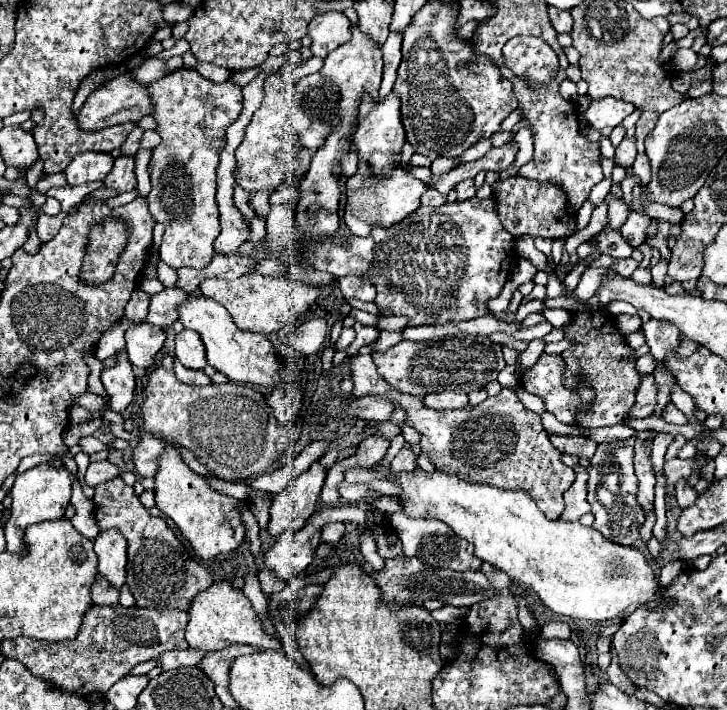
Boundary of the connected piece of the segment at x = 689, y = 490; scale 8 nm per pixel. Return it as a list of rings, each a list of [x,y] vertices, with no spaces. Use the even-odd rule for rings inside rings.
[[[681,479],[681,481],[675,485],[675,497],[677,497],[679,507],[685,509],[687,505],[693,505],[693,503],[695,503],[697,491],[687,483],[687,479]]]

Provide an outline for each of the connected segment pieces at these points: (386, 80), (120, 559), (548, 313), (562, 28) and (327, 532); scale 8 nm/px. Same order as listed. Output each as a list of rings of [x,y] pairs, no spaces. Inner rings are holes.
[[[389,33],[385,45],[381,47],[383,51],[383,61],[385,61],[385,67],[383,67],[383,81],[381,81],[381,87],[379,87],[379,97],[383,99],[385,95],[391,93],[393,89],[393,83],[395,83],[395,75],[397,75],[397,67],[401,63],[401,33]]]
[[[119,529],[99,531],[95,539],[95,553],[99,557],[99,573],[107,577],[115,589],[121,589],[125,585],[127,541]]]
[[[545,307],[543,315],[555,328],[561,328],[565,323],[571,320],[571,313],[565,309]]]
[[[549,7],[549,19],[551,19],[551,25],[553,25],[553,29],[557,33],[571,33],[573,19],[571,19],[569,11],[561,11],[561,9]]]
[[[340,522],[330,523],[323,527],[321,531],[321,540],[323,542],[335,545],[345,534],[345,525]]]

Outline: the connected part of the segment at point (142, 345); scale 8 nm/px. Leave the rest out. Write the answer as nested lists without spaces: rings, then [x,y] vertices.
[[[137,323],[127,329],[125,341],[127,341],[125,351],[129,355],[129,361],[137,367],[151,369],[155,365],[155,355],[165,343],[165,331],[157,329],[157,325]]]

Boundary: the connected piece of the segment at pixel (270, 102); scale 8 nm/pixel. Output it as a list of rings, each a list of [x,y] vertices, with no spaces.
[[[279,71],[265,79],[263,103],[255,111],[251,123],[247,125],[245,141],[237,149],[237,177],[235,177],[237,185],[241,185],[245,191],[275,187],[277,192],[273,192],[269,198],[271,206],[298,203],[299,191],[296,185],[309,170],[312,158],[312,151],[307,147],[302,145],[298,151],[295,149],[295,143],[299,141],[298,135],[286,125],[290,112],[295,109],[295,101],[293,101],[295,85],[297,83],[292,84],[292,93],[287,92],[285,84],[283,87],[283,75]]]

